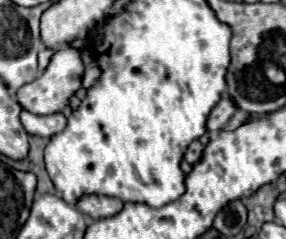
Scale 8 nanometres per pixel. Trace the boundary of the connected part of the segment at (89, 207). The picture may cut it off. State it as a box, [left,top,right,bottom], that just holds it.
[76,194,124,220]

